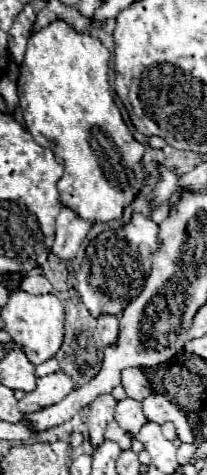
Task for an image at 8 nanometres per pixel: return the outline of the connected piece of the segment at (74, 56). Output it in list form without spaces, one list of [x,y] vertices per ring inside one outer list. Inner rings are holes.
[[[57,19],[47,27],[31,33],[17,79],[17,95],[27,129],[39,145],[49,147],[65,163],[65,173],[57,181],[61,203],[89,221],[119,219],[123,207],[135,199],[143,185],[143,169],[139,161],[145,147],[131,137],[127,125],[121,119],[121,111],[113,103],[107,75],[109,57],[111,53],[97,37],[79,33],[69,23]]]

